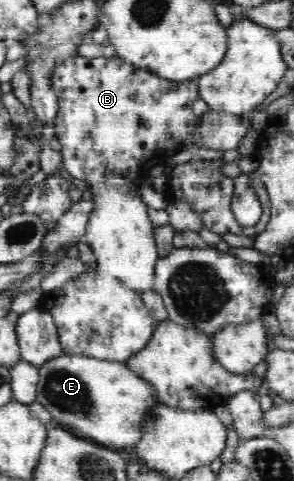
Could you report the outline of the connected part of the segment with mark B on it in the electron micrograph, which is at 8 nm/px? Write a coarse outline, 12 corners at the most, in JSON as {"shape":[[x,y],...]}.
{"shape":[[55,65],[62,166],[88,183],[98,274],[159,260],[139,187],[185,147],[198,79]]}

